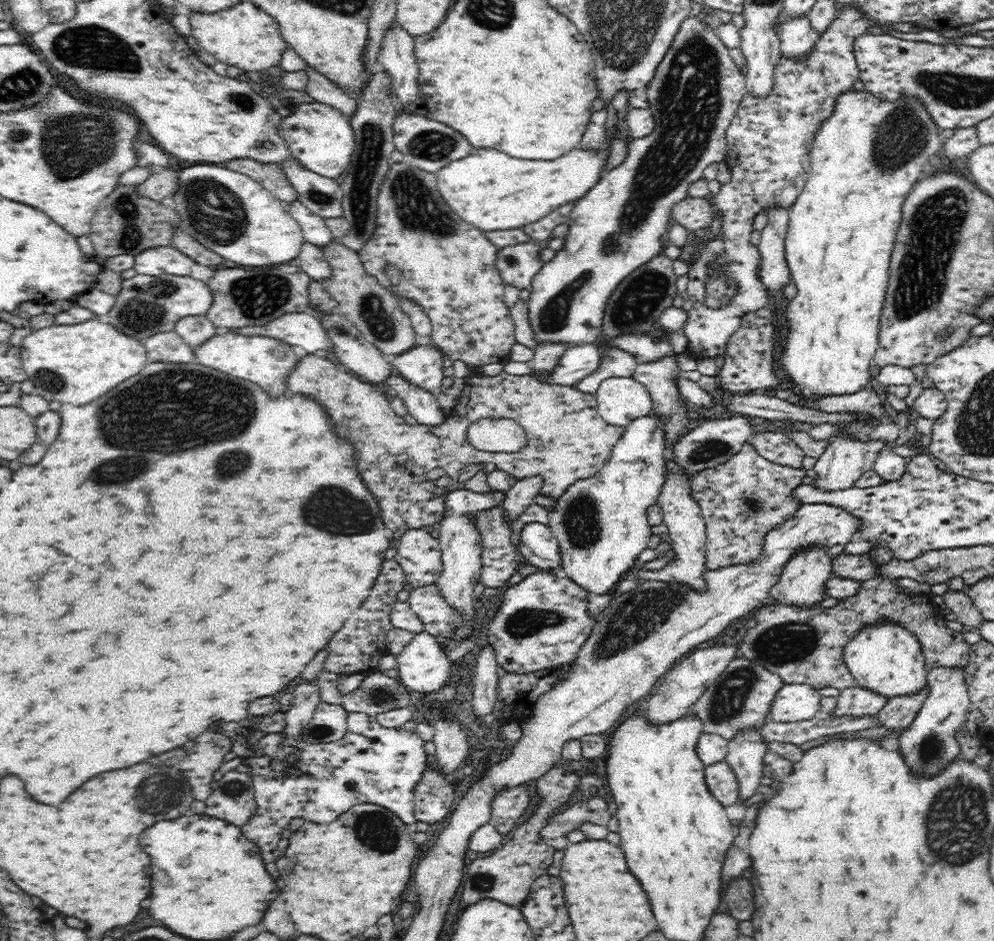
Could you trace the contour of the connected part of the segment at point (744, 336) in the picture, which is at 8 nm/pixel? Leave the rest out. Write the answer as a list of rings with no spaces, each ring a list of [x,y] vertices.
[[[748,313],[740,319],[740,326],[728,341],[724,354],[724,366],[717,372],[719,388],[731,393],[750,393],[752,390],[774,389],[782,382],[774,370],[774,324],[770,318],[759,318]]]

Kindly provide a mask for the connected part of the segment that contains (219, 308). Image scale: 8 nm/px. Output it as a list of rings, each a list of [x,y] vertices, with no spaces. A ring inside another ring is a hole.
[[[285,263],[268,265],[258,270],[236,270],[236,268],[214,268],[215,276],[207,285],[212,289],[213,303],[206,316],[219,331],[244,327],[264,326],[282,315],[304,313],[311,307],[308,287],[311,278],[301,272],[287,272]]]

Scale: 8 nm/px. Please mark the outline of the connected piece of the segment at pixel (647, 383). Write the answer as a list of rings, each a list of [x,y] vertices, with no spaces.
[[[672,354],[656,362],[640,363],[631,376],[648,389],[652,400],[656,402],[652,413],[655,412],[667,420],[665,438],[670,452],[672,444],[678,440],[688,424],[688,403],[681,398],[674,381],[680,374],[675,355]]]

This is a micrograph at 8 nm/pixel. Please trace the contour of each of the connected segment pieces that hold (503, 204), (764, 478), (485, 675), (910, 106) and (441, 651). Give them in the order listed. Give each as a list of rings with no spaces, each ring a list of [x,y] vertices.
[[[623,121],[621,124],[608,126],[604,133],[604,144],[594,150],[576,147],[574,150],[555,158],[554,160],[526,160],[510,158],[498,150],[474,150],[468,158],[450,162],[435,172],[437,186],[442,198],[448,202],[448,206],[458,212],[468,224],[476,226],[484,232],[523,228],[527,224],[539,221],[544,215],[550,214],[559,206],[564,206],[581,199],[592,187],[598,186],[602,178],[606,176],[607,158],[609,148],[616,139],[629,141]]]
[[[747,442],[724,464],[690,476],[690,497],[700,507],[706,524],[707,568],[718,570],[756,559],[767,534],[798,510],[798,501],[792,499],[791,493],[808,473],[805,469],[780,466],[762,458]]]
[[[487,642],[479,650],[476,668],[473,673],[474,687],[472,706],[478,718],[491,718],[498,702],[498,685],[500,665],[492,644]]]
[[[866,90],[842,93],[836,99],[836,110],[834,110],[832,118],[828,118],[818,129],[809,154],[810,168],[807,172],[808,178],[805,188],[789,209],[788,228],[784,242],[784,257],[786,257],[790,277],[792,277],[792,282],[797,288],[797,293],[789,300],[785,310],[788,332],[784,341],[785,346],[782,349],[780,365],[783,373],[786,373],[788,382],[792,384],[790,390],[798,390],[799,400],[807,398],[818,400],[822,397],[851,395],[872,386],[872,381],[875,379],[872,379],[872,373],[870,373],[871,360],[879,345],[881,314],[889,282],[892,246],[894,246],[896,230],[898,230],[898,224],[900,224],[900,218],[902,218],[900,208],[902,208],[906,196],[910,194],[910,190],[922,178],[922,169],[928,163],[930,156],[941,152],[943,145],[944,138],[941,136],[939,128],[932,121],[930,114],[920,101],[916,101],[914,97],[906,97],[896,102],[884,102]]]
[[[426,631],[415,633],[401,653],[397,657],[397,680],[408,692],[426,694],[449,683],[451,663],[447,646],[439,638]]]

